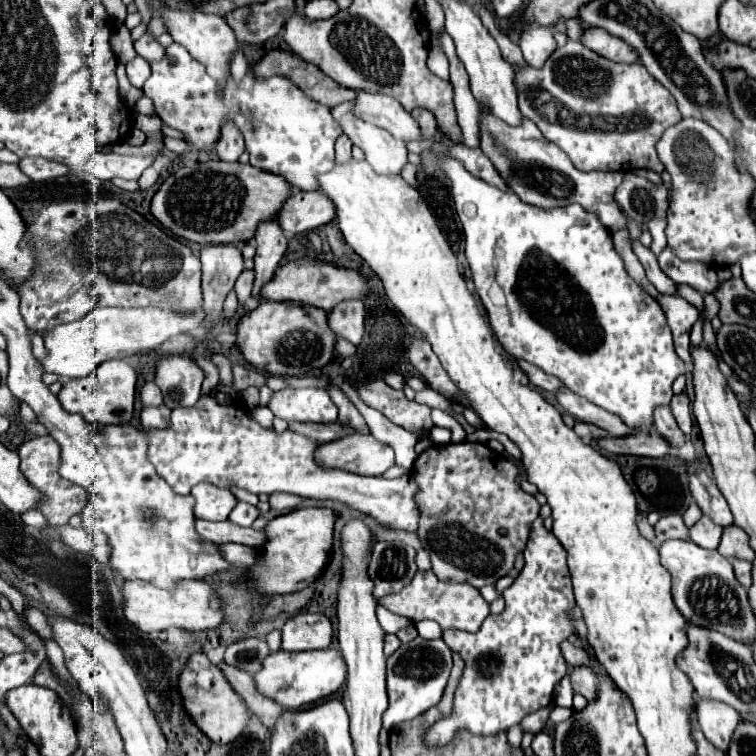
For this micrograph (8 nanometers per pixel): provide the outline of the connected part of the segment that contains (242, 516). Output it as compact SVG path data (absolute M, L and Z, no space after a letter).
M237 503L235 509L231 511L229 515L229 521L235 523L235 525L241 525L241 527L251 527L251 523L259 517L259 509L249 505L249 503Z

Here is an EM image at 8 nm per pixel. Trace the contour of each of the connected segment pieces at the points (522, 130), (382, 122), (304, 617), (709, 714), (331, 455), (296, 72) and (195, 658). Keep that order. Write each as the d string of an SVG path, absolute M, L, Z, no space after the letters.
M479 105L479 139L481 139L481 145L479 145L481 151L489 157L489 161L499 171L507 187L529 205L551 209L551 207L565 207L571 203L579 203L583 205L583 209L597 213L601 223L609 231L615 233L627 227L625 215L619 211L613 199L613 193L619 181L623 179L623 173L577 171L557 145L543 139L541 131L537 129L533 121L523 117L521 125L513 127L501 121L499 117L495 117L493 113L489 113L489 109L485 109L483 105Z
M359 91L355 115L367 117L369 121L377 121L379 127L387 129L393 137L397 137L405 143L423 141L419 123L393 97L379 95L379 93L371 95L367 91Z
M301 613L291 617L283 625L283 649L285 651L307 651L325 649L331 645L333 627L331 621L321 613Z
M695 697L695 717L705 737L715 747L727 751L731 733L735 731L735 725L741 721L739 713L721 701Z
M355 433L351 437L321 445L319 461L323 461L323 465L343 467L359 475L383 475L395 465L395 453L391 445L377 441L373 435Z
M269 51L257 65L255 73L261 77L271 77L271 75L283 75L291 77L305 93L307 97L315 97L315 101L323 101L323 105L331 107L331 97L335 103L355 99L355 91L347 91L345 87L333 83L327 75L323 75L321 69L315 69L315 65L303 61L301 57L293 55L291 51Z
M205 653L191 655L191 661L187 661L187 669L183 671L179 683L181 683L179 691L183 693L183 703L187 705L187 711L191 711L193 721L199 723L199 729L203 729L203 733L207 733L211 741L215 743L235 741L249 725L251 713L247 711L243 697L233 691L223 671L217 665L213 665Z

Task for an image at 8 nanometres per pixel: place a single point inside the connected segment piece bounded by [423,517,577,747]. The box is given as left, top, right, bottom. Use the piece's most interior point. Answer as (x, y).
(512, 664)

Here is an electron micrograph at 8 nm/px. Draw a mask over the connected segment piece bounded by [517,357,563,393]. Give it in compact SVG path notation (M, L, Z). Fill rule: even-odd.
M517 357L517 365L519 365L519 367L521 367L521 371L527 375L529 383L531 383L533 387L539 387L539 389L545 389L545 391L551 391L551 393L555 393L557 389L561 389L561 387L563 387L559 379L555 379L555 377L547 375L543 369L535 367L533 363L527 363L525 359L519 359L519 357Z

